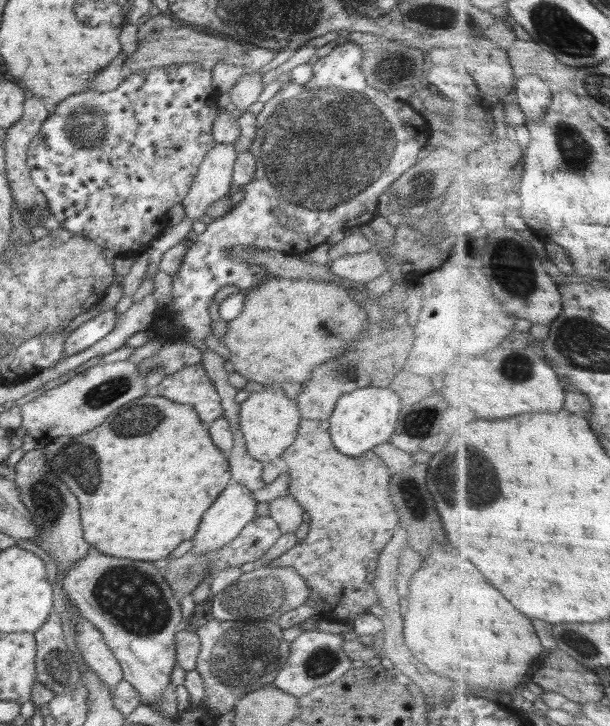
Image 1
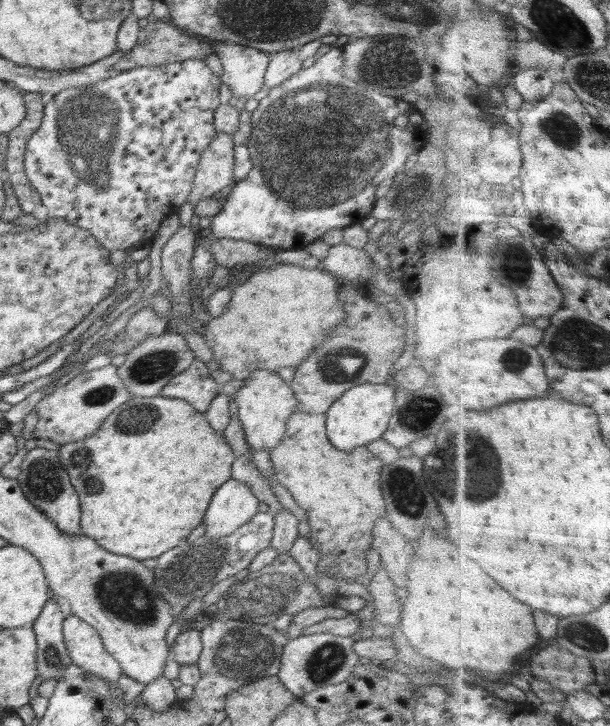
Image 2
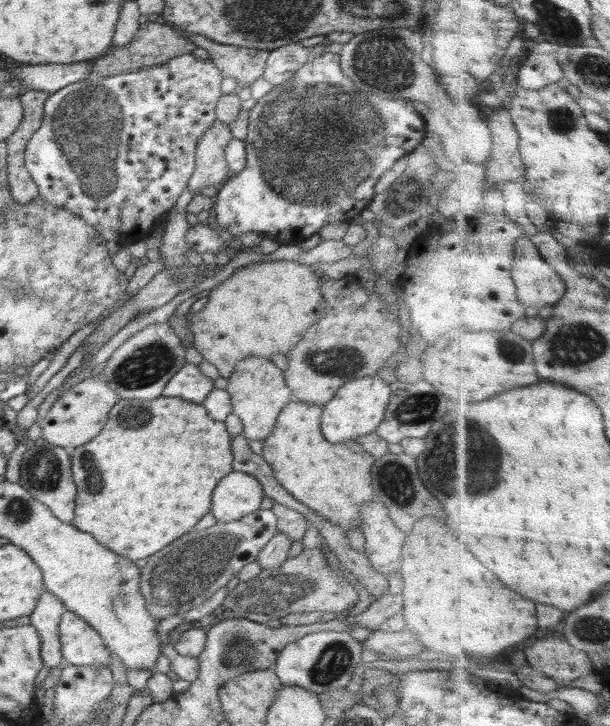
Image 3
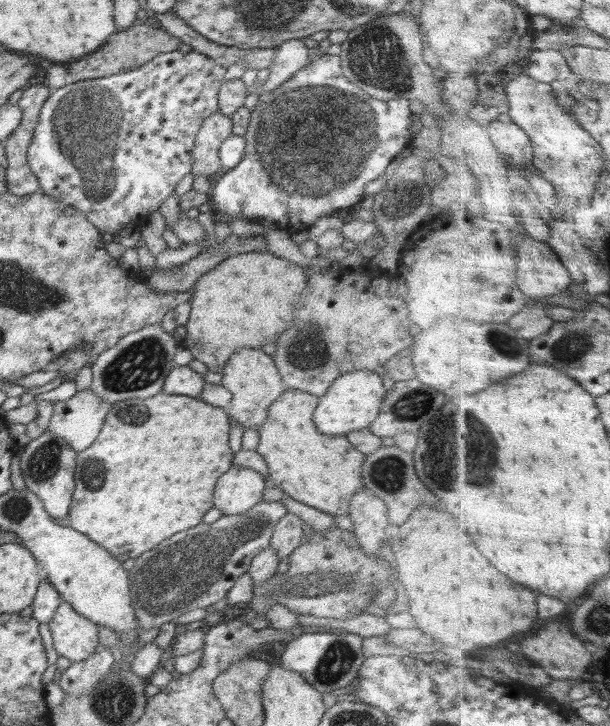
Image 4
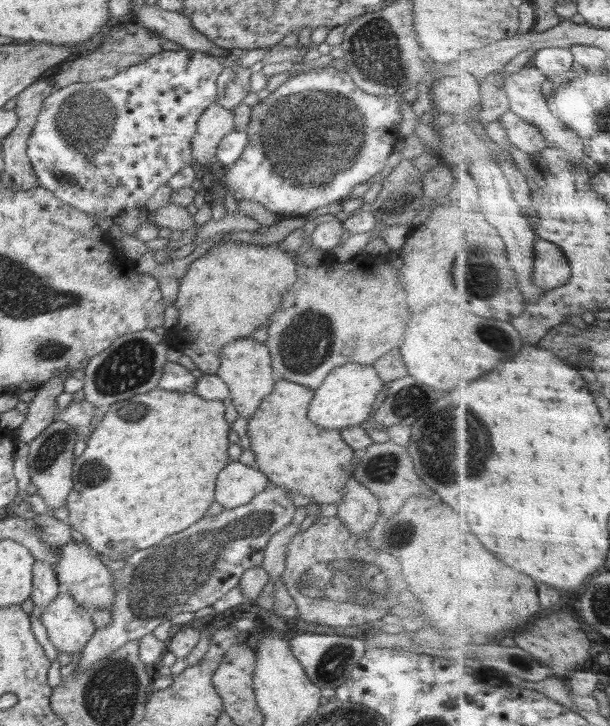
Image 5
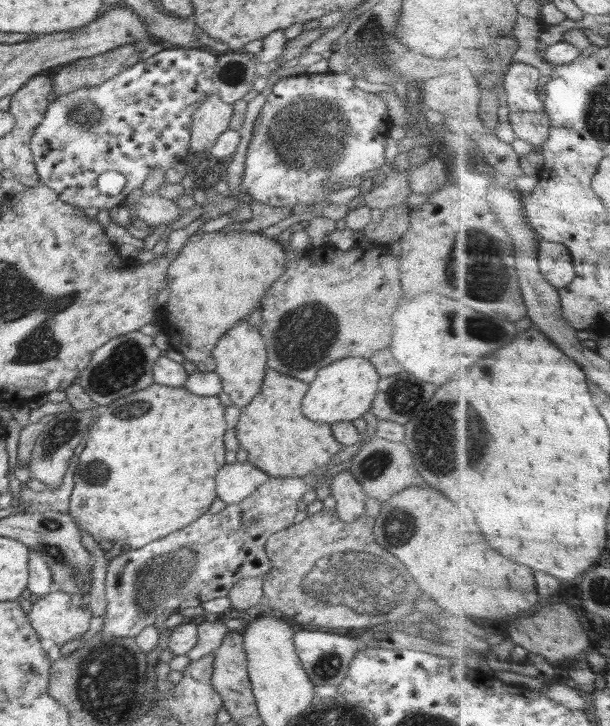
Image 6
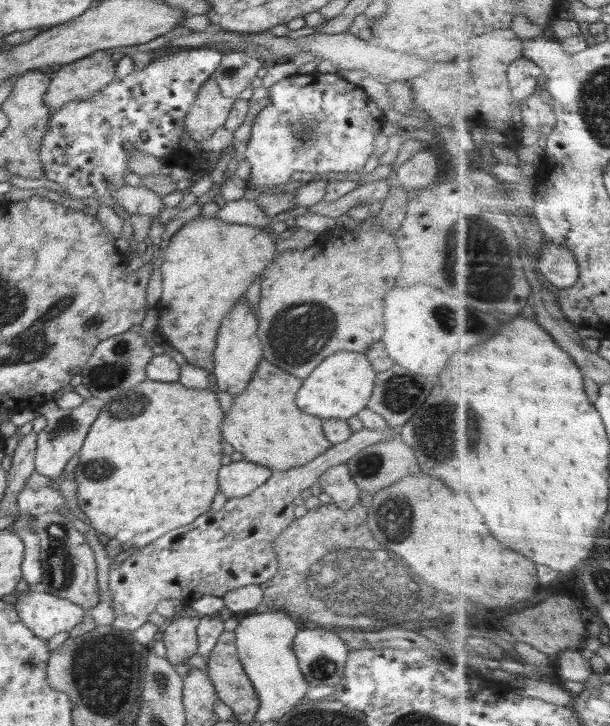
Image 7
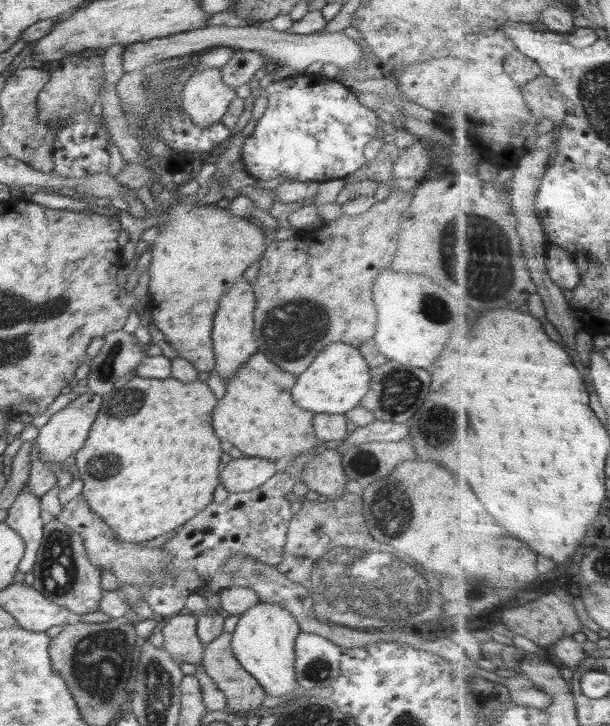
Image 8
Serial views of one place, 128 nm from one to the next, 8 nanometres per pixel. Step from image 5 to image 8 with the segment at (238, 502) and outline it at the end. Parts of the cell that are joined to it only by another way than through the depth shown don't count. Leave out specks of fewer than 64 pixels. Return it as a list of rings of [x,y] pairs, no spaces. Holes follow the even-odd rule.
[[[262,457],[232,459],[219,474],[219,482],[231,492],[250,492],[277,473],[276,462]]]

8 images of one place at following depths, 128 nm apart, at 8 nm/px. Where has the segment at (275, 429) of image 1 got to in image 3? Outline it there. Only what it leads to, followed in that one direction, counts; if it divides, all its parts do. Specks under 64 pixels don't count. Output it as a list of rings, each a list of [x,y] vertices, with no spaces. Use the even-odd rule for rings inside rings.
[[[252,355],[239,360],[233,374],[227,379],[228,385],[225,389],[231,396],[233,413],[242,421],[242,434],[249,440],[263,441],[272,432],[282,408],[294,400],[292,391],[285,382],[283,370],[271,359]]]

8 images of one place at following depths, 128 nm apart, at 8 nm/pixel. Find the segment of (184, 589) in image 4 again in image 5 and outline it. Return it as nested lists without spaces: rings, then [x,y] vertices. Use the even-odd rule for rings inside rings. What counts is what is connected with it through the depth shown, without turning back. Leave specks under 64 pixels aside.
[[[270,483],[248,504],[224,509],[216,515],[204,515],[183,531],[150,548],[133,552],[121,570],[112,571],[117,592],[112,605],[112,622],[95,630],[77,657],[76,672],[86,672],[98,660],[112,656],[120,646],[139,641],[161,622],[171,621],[179,613],[195,613],[221,600],[239,584],[246,570],[263,564],[270,537],[292,522],[296,510],[292,496],[284,487]]]

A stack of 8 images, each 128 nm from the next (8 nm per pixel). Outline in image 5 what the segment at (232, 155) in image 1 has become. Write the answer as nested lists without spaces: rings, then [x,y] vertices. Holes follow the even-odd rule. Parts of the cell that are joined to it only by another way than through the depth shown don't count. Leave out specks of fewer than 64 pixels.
[[[212,103],[199,116],[196,135],[191,139],[193,159],[210,166],[217,157],[220,142],[232,131],[235,131],[233,111]]]

